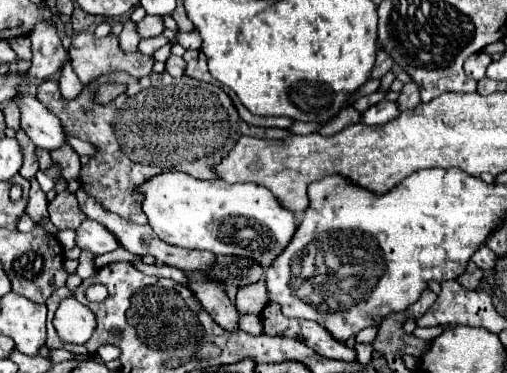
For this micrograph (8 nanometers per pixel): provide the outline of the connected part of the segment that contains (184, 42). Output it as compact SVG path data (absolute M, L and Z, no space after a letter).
M192 31L192 33L176 33L176 43L182 45L184 49L200 49L200 45L202 45L200 35L196 31Z

